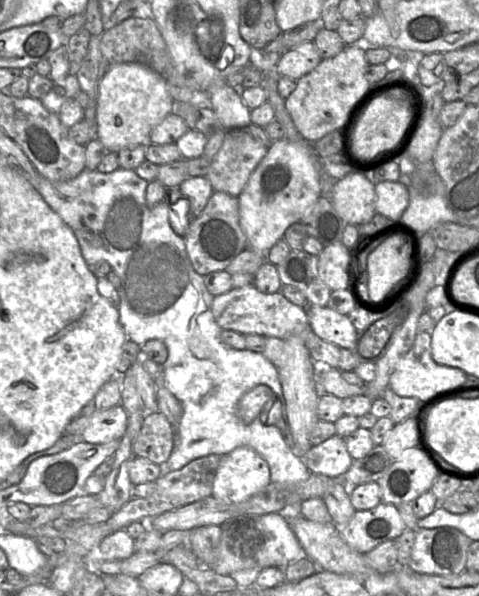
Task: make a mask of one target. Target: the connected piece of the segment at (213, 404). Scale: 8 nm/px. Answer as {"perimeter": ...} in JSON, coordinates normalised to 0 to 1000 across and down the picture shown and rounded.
{"perimeter":[[[251,280],[230,290],[211,290],[205,289],[200,284],[173,285],[157,299],[134,305],[106,305],[77,289],[73,289],[71,292],[56,292],[56,297],[65,309],[86,326],[96,341],[106,347],[106,351],[115,354],[129,366],[129,369],[150,384],[165,408],[173,435],[177,436],[180,443],[188,448],[188,453],[190,448],[207,438],[223,438],[234,450],[232,453],[238,453],[240,458],[246,461],[251,468],[251,480],[244,485],[248,497],[248,539],[267,569],[276,570],[290,581],[299,579],[311,570],[332,569],[340,572],[349,581],[351,599],[344,609],[340,609],[338,612],[338,629],[342,628],[344,648],[349,649],[353,658],[376,673],[380,680],[380,700],[374,708],[370,727],[365,728],[365,743],[361,757],[349,775],[340,780],[342,792],[380,787],[386,780],[411,768],[420,768],[441,762],[472,763],[497,750],[516,748],[532,755],[559,777],[564,787],[566,810],[574,814],[620,814],[639,807],[647,800],[649,792],[639,784],[630,768],[601,748],[591,728],[578,718],[576,713],[562,715],[547,711],[541,705],[541,698],[528,708],[511,711],[495,698],[495,683],[503,666],[520,654],[528,653],[539,646],[555,646],[589,674],[589,700],[599,700],[597,674],[591,666],[591,656],[582,638],[580,619],[570,609],[557,604],[547,592],[537,592],[514,586],[486,586],[470,579],[461,572],[459,559],[463,552],[451,542],[441,522],[441,510],[447,497],[438,493],[432,487],[426,475],[426,465],[405,453],[390,426],[384,398],[370,394],[361,388],[353,372],[351,346],[347,337],[340,336],[334,341],[326,342],[322,347],[307,346],[305,317],[311,305],[290,297],[280,285],[263,285]]]}

